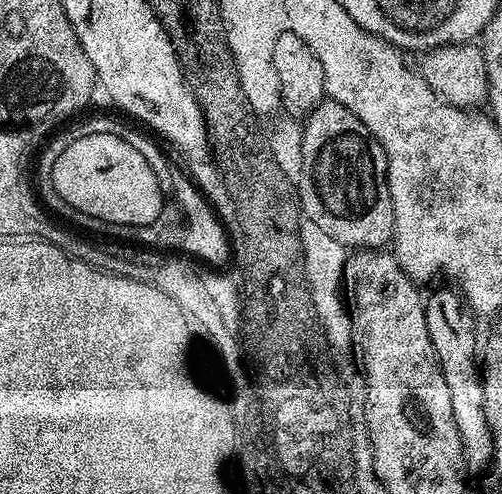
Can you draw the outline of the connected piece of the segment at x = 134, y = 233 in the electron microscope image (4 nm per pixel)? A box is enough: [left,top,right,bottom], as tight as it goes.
[84,114,232,268]

